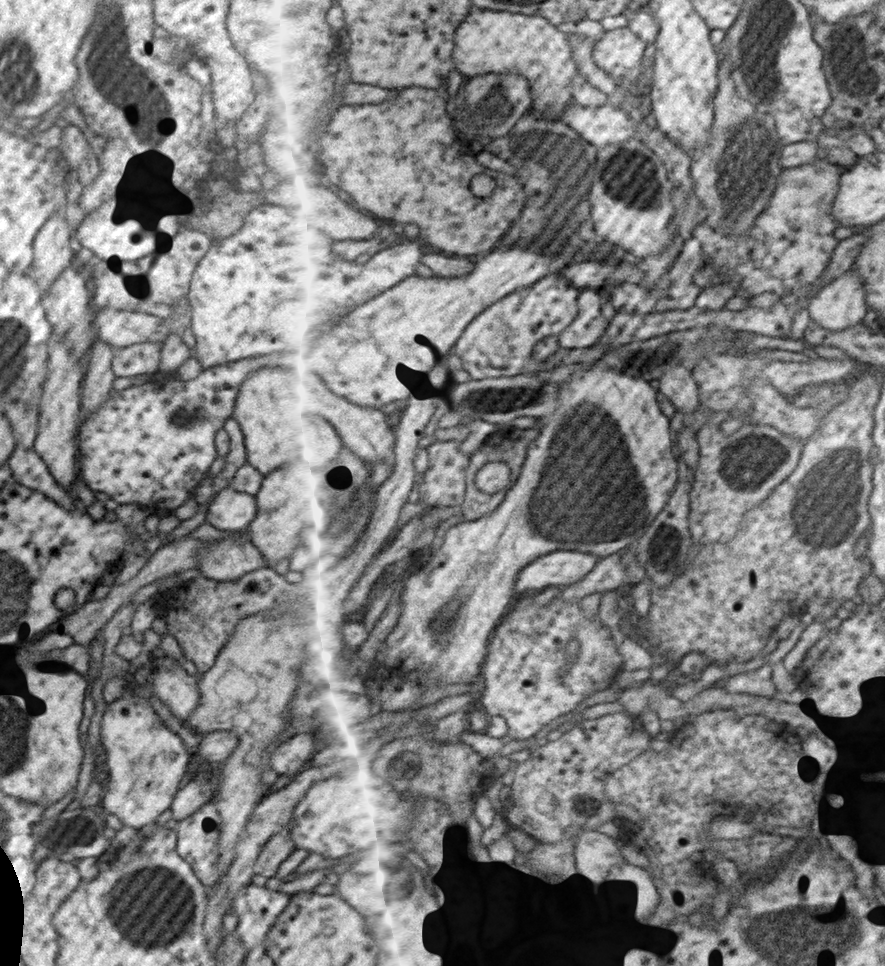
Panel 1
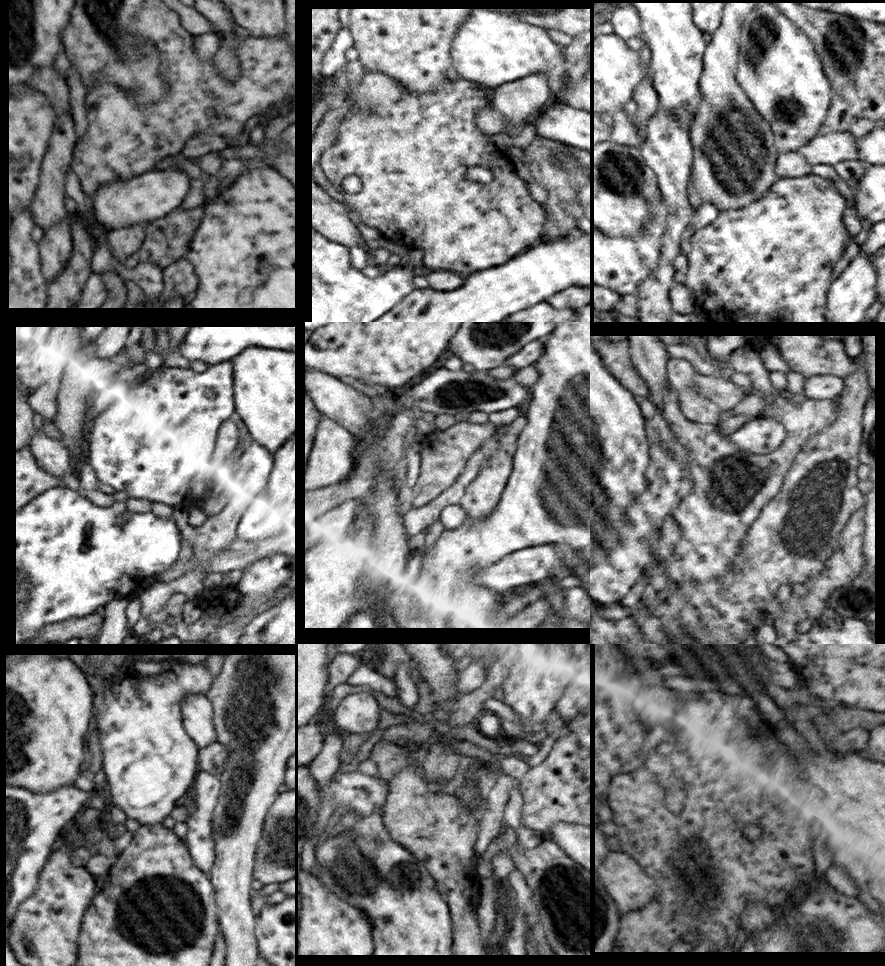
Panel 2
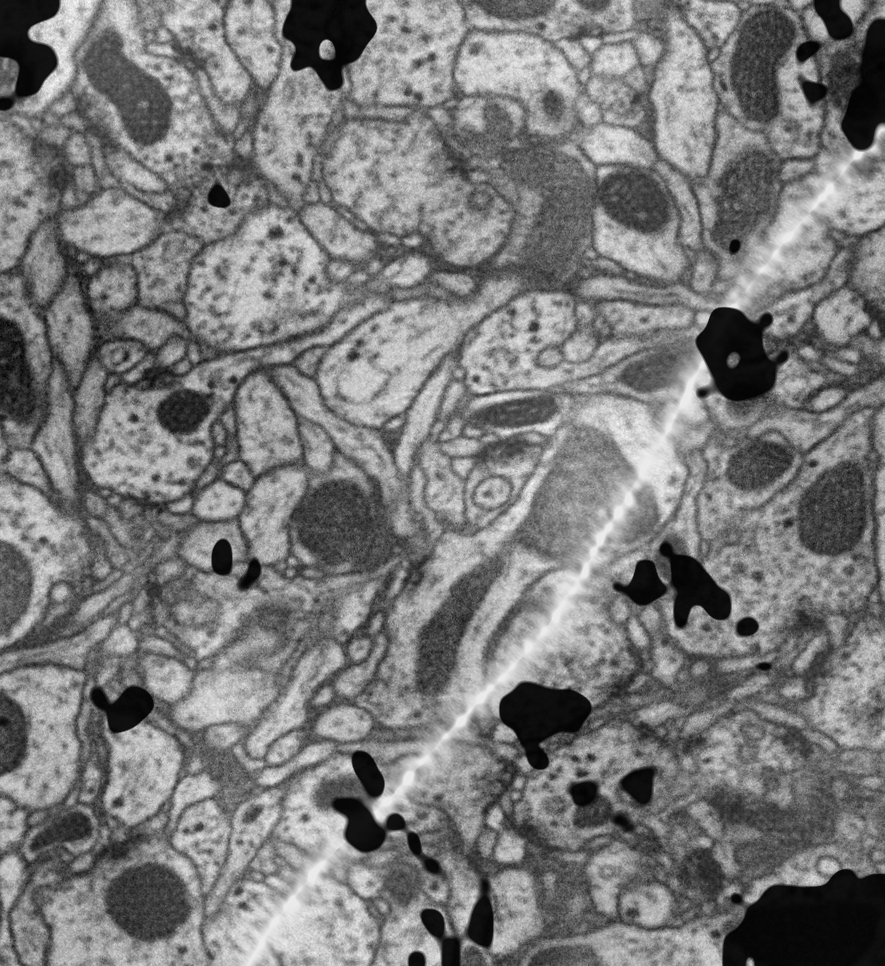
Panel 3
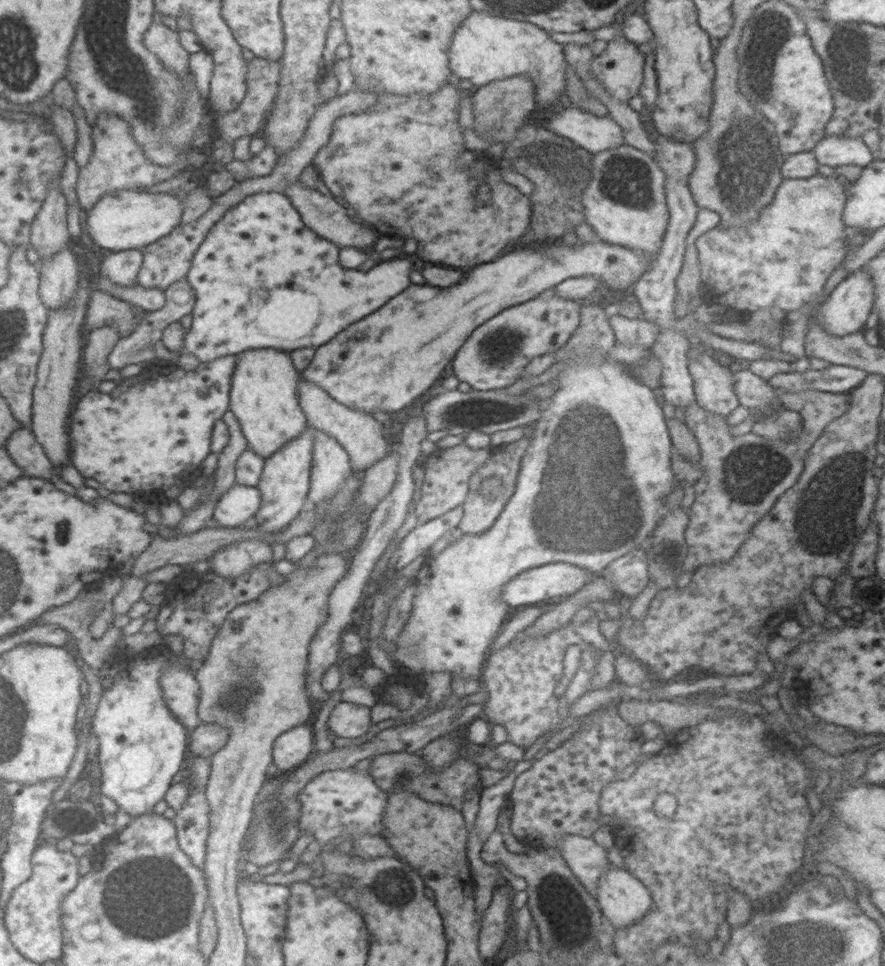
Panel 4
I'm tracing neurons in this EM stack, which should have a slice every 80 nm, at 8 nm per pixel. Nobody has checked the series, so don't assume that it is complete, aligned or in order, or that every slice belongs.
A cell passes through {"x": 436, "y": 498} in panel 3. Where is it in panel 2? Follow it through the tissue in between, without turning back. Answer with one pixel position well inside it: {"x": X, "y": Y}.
{"x": 443, "y": 462}

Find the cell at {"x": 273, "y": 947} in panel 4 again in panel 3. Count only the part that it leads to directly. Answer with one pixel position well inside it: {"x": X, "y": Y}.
{"x": 231, "y": 938}

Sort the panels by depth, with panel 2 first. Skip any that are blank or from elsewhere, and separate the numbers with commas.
2, 4, 1, 3

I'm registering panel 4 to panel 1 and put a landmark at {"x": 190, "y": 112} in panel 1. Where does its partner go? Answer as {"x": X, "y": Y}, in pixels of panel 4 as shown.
{"x": 189, "y": 102}

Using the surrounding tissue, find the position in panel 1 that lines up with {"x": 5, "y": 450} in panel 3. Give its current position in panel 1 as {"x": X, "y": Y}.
{"x": 10, "y": 455}

